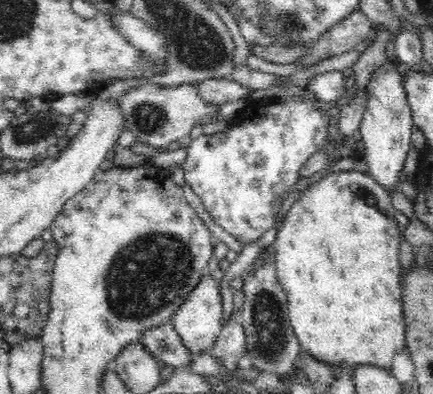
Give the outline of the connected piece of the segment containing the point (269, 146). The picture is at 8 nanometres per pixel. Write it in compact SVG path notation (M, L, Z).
M305 87L307 92L307 97L302 98L300 96L294 96L290 100L286 101L274 101L274 102L264 102L255 101L248 99L246 106L242 108L231 120L228 120L229 128L223 130L223 132L214 135L201 134L198 138L193 140L185 141L184 143L178 142L175 147L183 144L183 147L187 149L187 158L185 158L184 164L184 180L189 183L189 186L194 190L195 194L201 198L204 204L205 210L209 213L211 218L219 226L222 226L231 236L234 236L241 242L241 244L246 245L248 243L255 242L258 238L261 238L267 230L272 229L275 224L275 218L277 218L277 213L281 210L281 205L283 201L287 198L287 192L289 193L296 182L300 179L299 171L303 168L303 165L312 154L319 152L325 146L327 142L331 140L327 133L327 128L329 128L329 116L321 109L315 107L315 103L319 100L316 99L314 94Z

